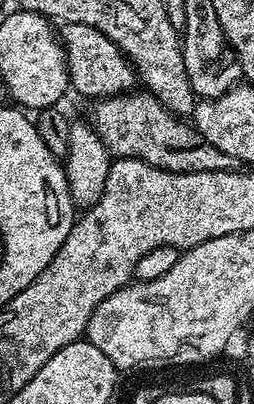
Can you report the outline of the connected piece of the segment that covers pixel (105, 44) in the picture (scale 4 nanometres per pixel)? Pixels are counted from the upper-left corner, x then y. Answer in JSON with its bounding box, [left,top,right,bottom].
[61,22,137,100]

